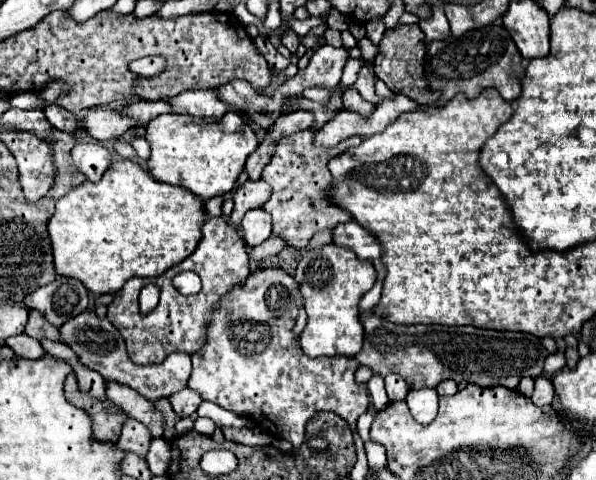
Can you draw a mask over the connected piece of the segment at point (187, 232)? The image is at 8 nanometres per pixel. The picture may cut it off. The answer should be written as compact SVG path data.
M123 159L109 165L101 181L87 181L61 197L47 229L53 243L57 273L75 277L95 295L103 295L117 293L129 277L157 277L187 259L201 241L201 223L205 223L205 219L205 199L193 195L189 189L159 183L137 163Z

